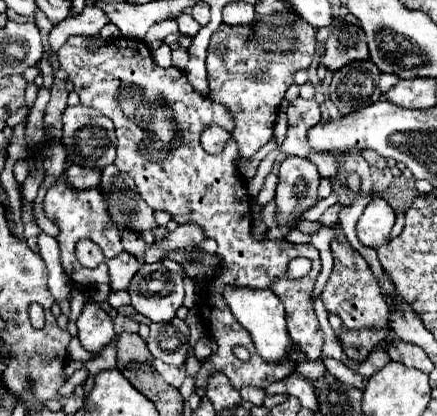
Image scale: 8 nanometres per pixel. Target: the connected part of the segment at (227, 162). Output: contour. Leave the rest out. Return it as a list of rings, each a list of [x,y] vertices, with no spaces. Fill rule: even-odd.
[[[70,35],[56,55],[60,69],[64,69],[72,79],[80,103],[84,107],[98,109],[114,121],[118,133],[118,153],[114,165],[136,181],[138,193],[142,193],[142,199],[154,211],[166,211],[178,223],[204,225],[202,229],[206,229],[206,235],[218,241],[216,253],[222,257],[222,271],[200,289],[198,301],[202,321],[212,331],[218,351],[202,363],[200,375],[194,375],[194,385],[206,389],[214,373],[224,373],[234,389],[242,389],[246,385],[264,389],[290,375],[290,365],[266,365],[266,361],[256,355],[246,329],[242,329],[240,323],[232,323],[232,313],[220,295],[224,283],[272,289],[284,301],[292,341],[310,359],[318,359],[322,353],[322,329],[310,301],[312,287],[320,273],[318,249],[310,243],[296,245],[284,239],[254,241],[250,233],[250,193],[242,179],[238,179],[232,163],[234,157],[238,157],[238,145],[234,145],[234,139],[228,139],[218,155],[210,155],[202,149],[200,135],[208,125],[202,111],[210,111],[210,105],[206,105],[206,97],[190,89],[188,77],[182,69],[164,69],[156,65],[144,41],[118,37],[110,41],[102,39],[96,47],[90,45],[92,39],[88,35]],[[294,257],[308,257],[312,261],[310,273],[296,281],[284,277],[284,271]],[[238,345],[250,351],[248,361],[240,361],[234,355],[232,349]]]

